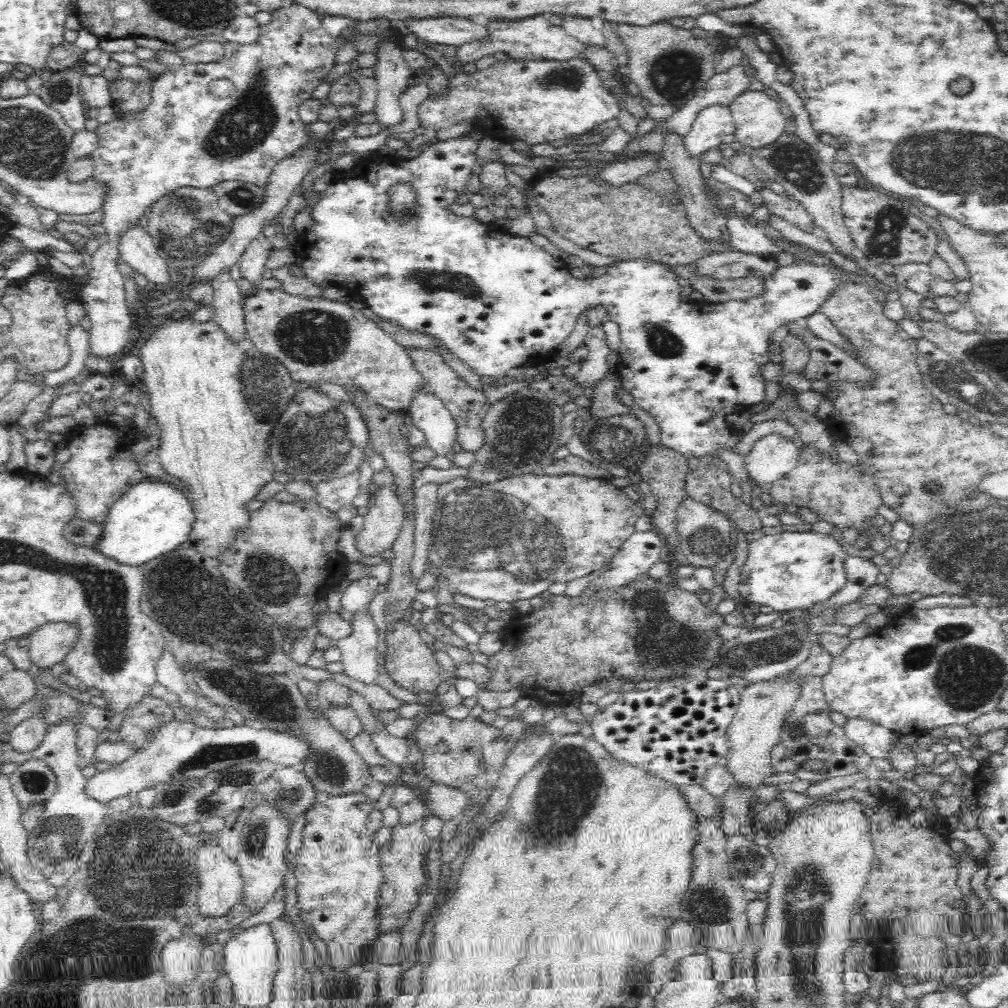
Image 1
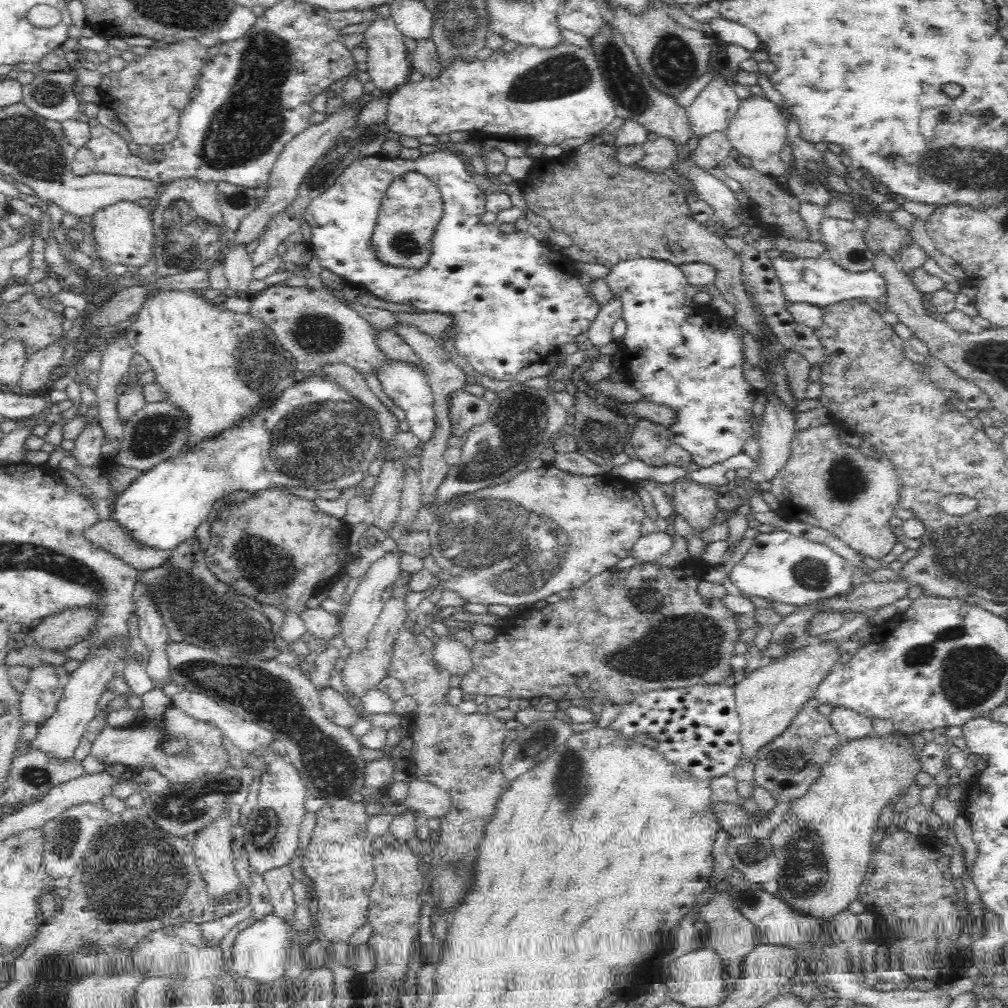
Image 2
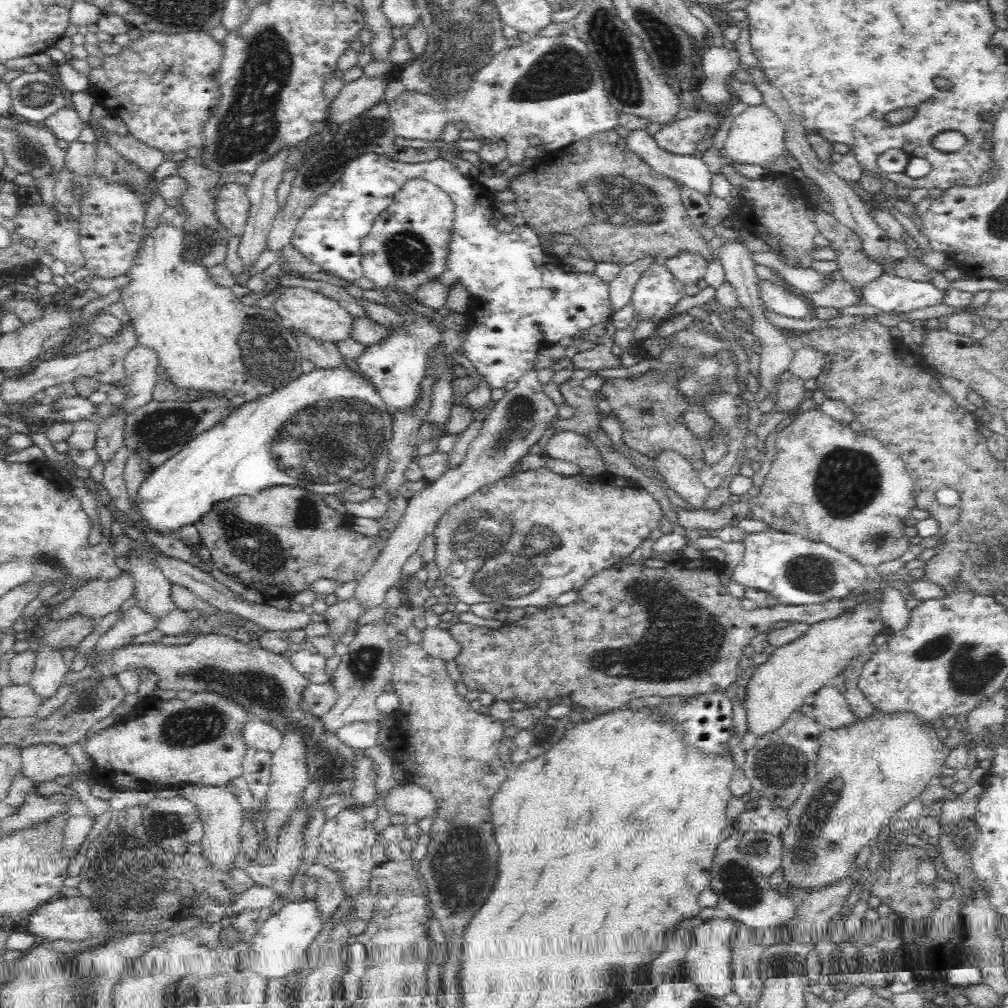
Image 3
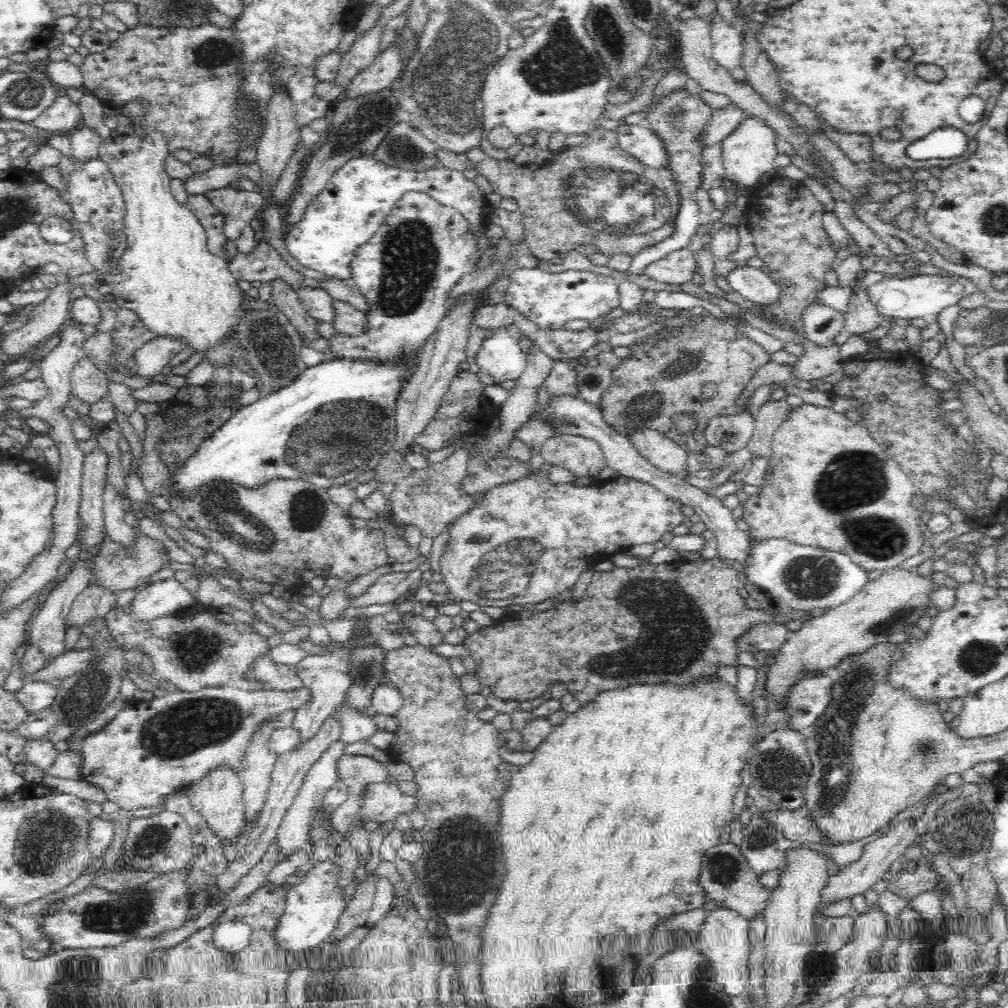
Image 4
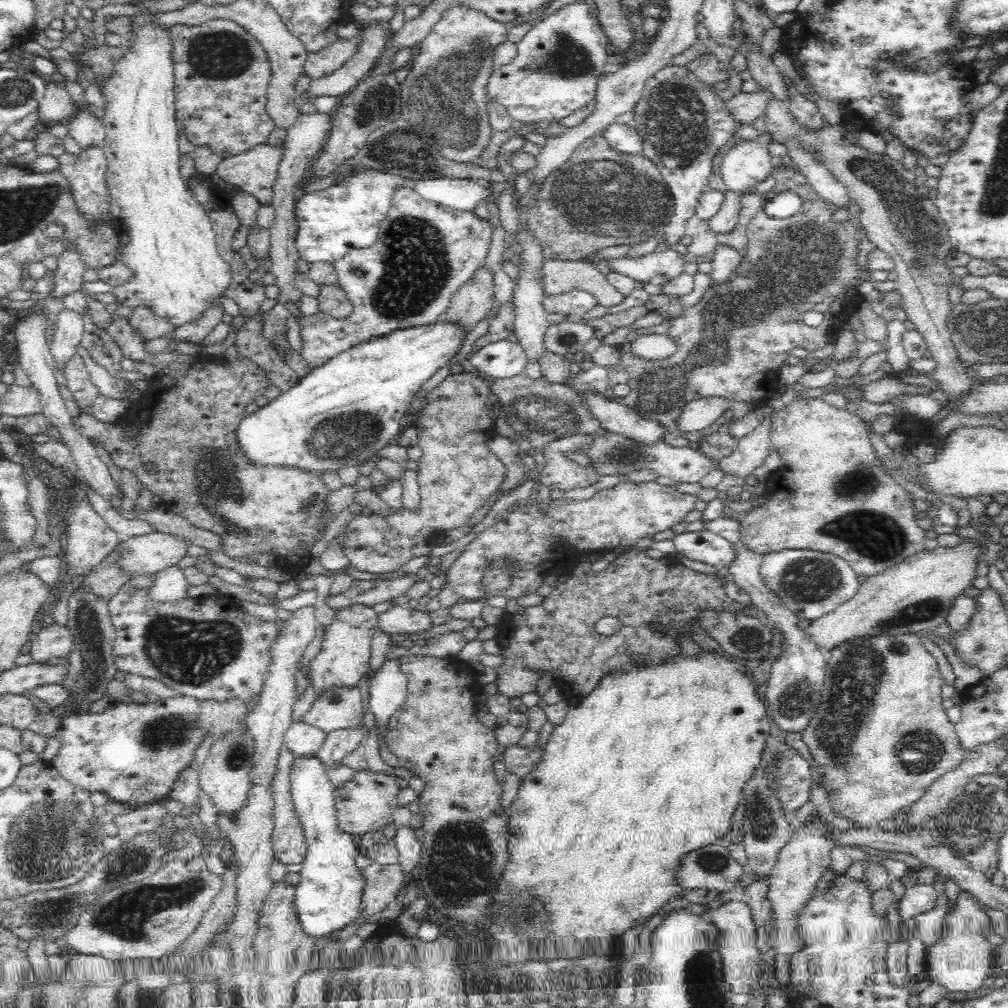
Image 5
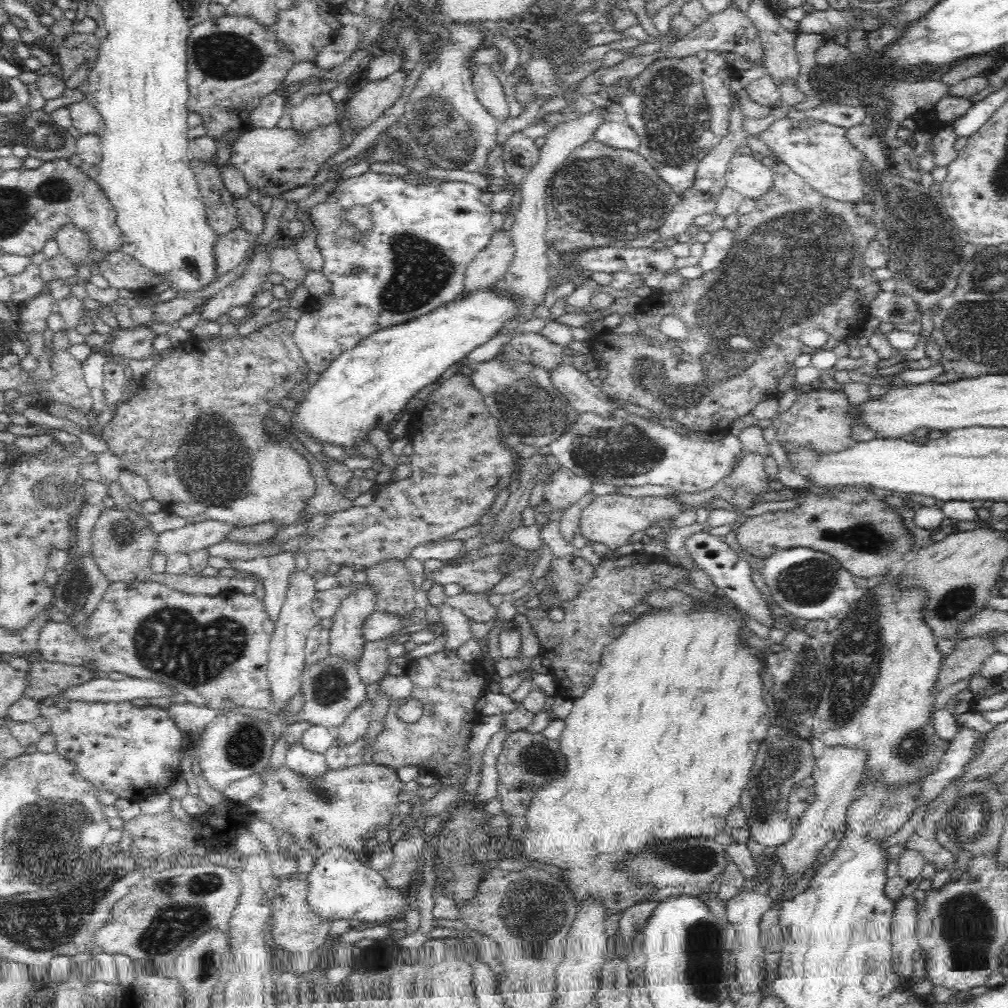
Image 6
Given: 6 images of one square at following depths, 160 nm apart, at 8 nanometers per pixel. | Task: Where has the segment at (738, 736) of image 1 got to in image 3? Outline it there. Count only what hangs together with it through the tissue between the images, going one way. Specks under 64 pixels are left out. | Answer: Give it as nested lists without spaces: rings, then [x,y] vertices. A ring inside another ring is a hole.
[[[881,597],[878,604],[862,604],[848,614],[812,624],[804,636],[778,647],[767,662],[752,668],[741,701],[750,734],[759,739],[781,728],[804,700],[809,700],[822,687],[841,676],[852,658],[873,648],[873,639],[885,627],[877,616],[880,603]]]

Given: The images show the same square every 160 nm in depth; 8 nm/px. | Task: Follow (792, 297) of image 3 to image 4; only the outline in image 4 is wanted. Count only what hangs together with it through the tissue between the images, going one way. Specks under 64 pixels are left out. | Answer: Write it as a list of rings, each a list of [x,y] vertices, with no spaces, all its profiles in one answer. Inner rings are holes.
[[[748,265],[740,266],[734,268],[726,279],[734,291],[756,305],[766,307],[780,302],[780,285],[768,273]]]

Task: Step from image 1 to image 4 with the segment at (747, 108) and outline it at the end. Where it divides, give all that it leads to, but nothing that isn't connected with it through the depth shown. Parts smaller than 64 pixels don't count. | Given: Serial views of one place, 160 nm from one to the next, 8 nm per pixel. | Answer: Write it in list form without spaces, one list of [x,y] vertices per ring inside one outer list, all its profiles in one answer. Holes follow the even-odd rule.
[[[747,115],[734,127],[734,130],[722,141],[722,162],[725,177],[733,184],[749,188],[758,184],[760,177],[768,170],[775,168],[776,131],[766,123],[766,119]]]

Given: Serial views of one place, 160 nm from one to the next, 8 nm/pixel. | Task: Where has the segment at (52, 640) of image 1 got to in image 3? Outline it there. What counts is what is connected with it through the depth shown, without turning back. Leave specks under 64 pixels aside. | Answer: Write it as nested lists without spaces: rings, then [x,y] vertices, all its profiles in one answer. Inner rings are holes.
[[[126,572],[113,582],[87,583],[62,604],[51,607],[48,611],[49,620],[60,622],[72,616],[81,616],[84,620],[99,622],[106,614],[116,612],[134,594],[133,590],[133,580]]]

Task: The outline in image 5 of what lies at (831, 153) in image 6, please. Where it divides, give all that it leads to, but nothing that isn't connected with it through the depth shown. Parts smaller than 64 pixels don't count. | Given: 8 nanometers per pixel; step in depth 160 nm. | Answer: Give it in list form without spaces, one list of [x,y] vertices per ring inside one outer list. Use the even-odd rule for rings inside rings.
[[[782,142],[781,145],[786,148],[792,164],[796,165],[797,170],[807,178],[807,182],[824,201],[831,202],[835,208],[842,208],[850,202],[847,190],[813,156],[806,154],[794,142]]]

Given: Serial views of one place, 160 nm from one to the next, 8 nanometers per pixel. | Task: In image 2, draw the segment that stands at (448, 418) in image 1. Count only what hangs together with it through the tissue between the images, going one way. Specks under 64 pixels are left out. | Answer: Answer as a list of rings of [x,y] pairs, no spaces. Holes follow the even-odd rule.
[[[392,360],[392,364],[384,368],[377,377],[382,386],[382,390],[388,397],[392,398],[394,404],[404,411],[406,416],[405,421],[410,426],[410,432],[412,432],[422,444],[433,440],[439,423],[437,422],[437,414],[434,413],[433,390],[427,381],[426,375],[424,375],[419,368],[411,364],[401,364],[401,362]]]

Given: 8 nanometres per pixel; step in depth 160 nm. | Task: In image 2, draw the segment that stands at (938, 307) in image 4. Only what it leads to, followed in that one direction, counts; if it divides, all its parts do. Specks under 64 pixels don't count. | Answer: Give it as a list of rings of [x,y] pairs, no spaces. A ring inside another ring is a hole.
[[[826,256],[816,258],[796,257],[794,260],[775,257],[772,258],[772,264],[779,277],[783,299],[788,305],[807,304],[824,308],[853,298],[877,300],[886,295],[887,292],[885,278],[882,278],[882,275],[874,269],[858,272],[849,271]]]

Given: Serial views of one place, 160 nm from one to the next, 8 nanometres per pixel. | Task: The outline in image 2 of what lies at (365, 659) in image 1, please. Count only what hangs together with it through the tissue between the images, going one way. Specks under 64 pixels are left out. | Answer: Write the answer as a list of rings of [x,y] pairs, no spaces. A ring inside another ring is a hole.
[[[394,549],[385,555],[367,570],[359,586],[355,588],[350,602],[347,604],[347,612],[340,617],[342,632],[340,638],[344,640],[346,648],[350,648],[354,654],[362,654],[368,650],[368,636],[376,624],[376,620],[382,610],[383,601],[381,594],[398,578],[401,569],[400,551]]]

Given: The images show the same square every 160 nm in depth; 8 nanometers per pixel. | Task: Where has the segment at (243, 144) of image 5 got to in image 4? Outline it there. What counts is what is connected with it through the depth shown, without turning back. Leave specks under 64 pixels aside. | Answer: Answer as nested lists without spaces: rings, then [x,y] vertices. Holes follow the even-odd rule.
[[[206,23],[196,29],[187,30],[184,28],[157,28],[150,26],[141,26],[137,28],[128,29],[127,32],[111,42],[110,48],[100,52],[100,54],[90,53],[86,55],[82,64],[80,64],[82,76],[84,79],[84,86],[90,90],[92,95],[100,99],[100,102],[106,102],[117,107],[118,110],[124,109],[126,106],[134,103],[138,107],[142,107],[143,114],[139,118],[142,128],[146,132],[157,132],[164,137],[167,146],[167,152],[176,152],[176,150],[188,150],[188,152],[196,152],[204,156],[224,156],[226,158],[234,158],[237,152],[237,146],[233,142],[233,132],[231,128],[241,122],[241,112],[237,110],[238,104],[238,82],[239,75],[237,72],[238,63],[241,61],[241,44],[240,41],[234,37],[233,28],[224,29],[212,23]]]

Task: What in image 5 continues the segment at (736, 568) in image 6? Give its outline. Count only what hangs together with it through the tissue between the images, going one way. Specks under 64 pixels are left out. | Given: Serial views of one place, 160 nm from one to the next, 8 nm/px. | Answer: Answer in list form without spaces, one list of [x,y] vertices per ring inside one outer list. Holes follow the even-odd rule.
[[[704,528],[702,531],[677,534],[673,538],[677,552],[691,561],[699,561],[716,567],[730,568],[733,559],[731,543],[716,532]]]

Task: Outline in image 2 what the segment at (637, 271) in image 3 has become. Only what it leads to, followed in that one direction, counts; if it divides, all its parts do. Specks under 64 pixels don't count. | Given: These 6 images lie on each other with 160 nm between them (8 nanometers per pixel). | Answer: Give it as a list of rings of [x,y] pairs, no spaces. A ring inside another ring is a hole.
[[[612,298],[606,306],[602,306],[588,327],[587,343],[592,344],[594,348],[602,348],[604,344],[613,342],[611,330],[613,324],[620,320],[622,311],[621,302],[617,298]]]

